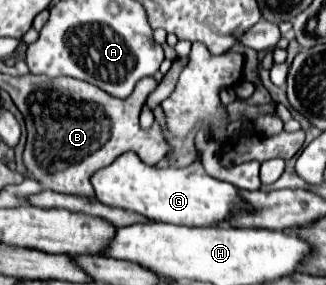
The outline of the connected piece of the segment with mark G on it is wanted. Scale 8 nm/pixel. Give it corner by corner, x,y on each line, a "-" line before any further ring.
198,151
197,160
187,168
147,166
139,160
137,154
127,152
119,156
111,166
97,170
91,178
91,184
101,204
141,214
151,222
155,220
185,226
219,226
227,222
235,212
253,212
253,206
241,200
239,188
205,174

